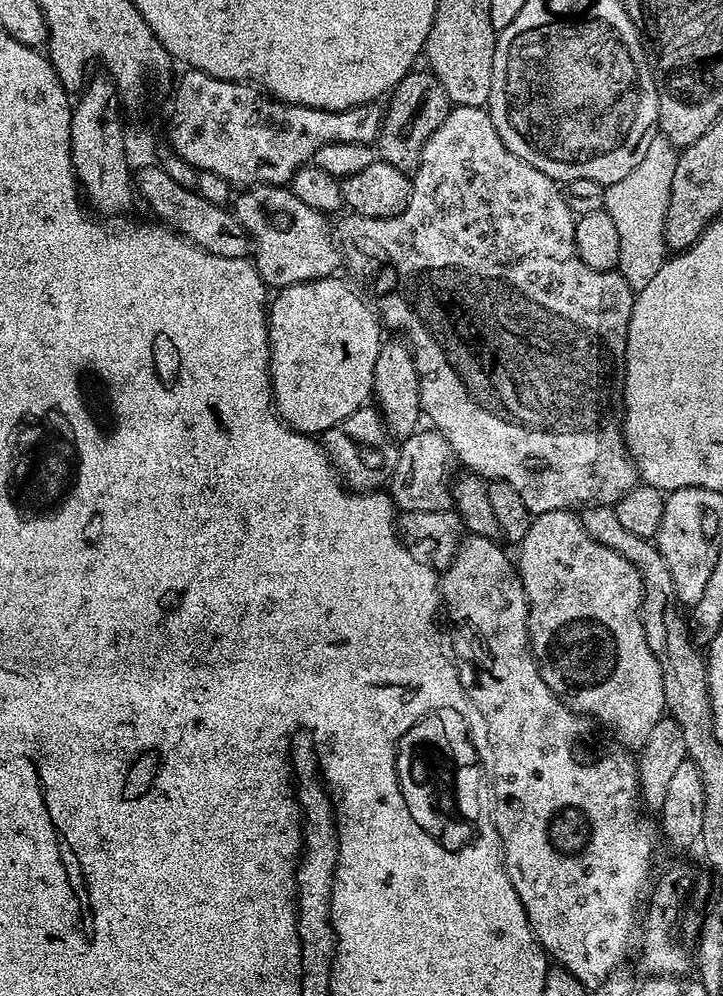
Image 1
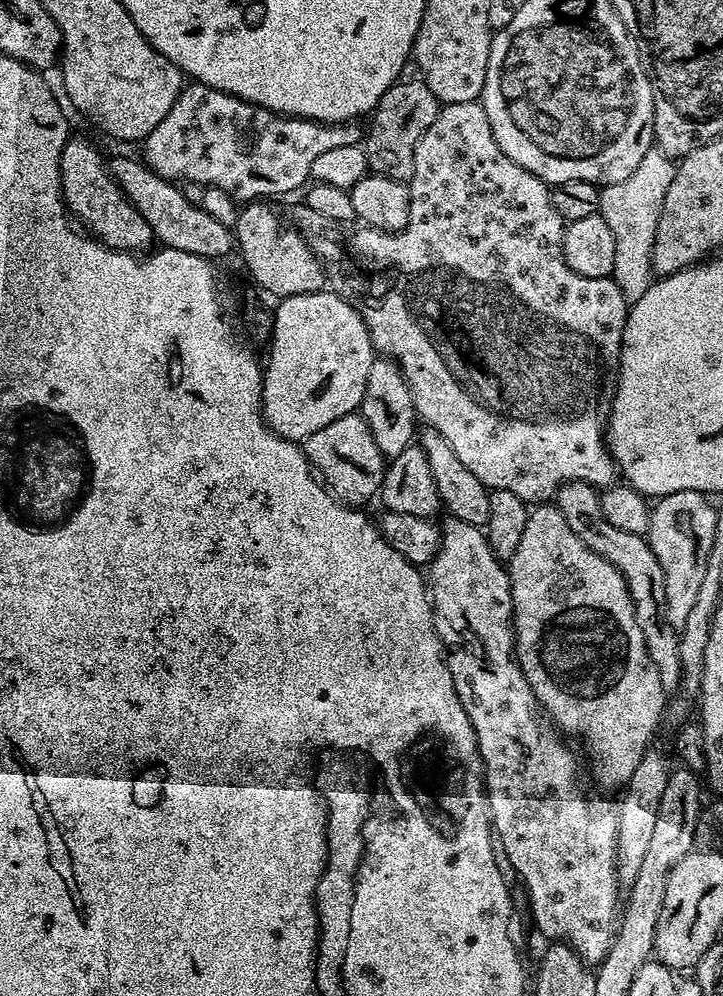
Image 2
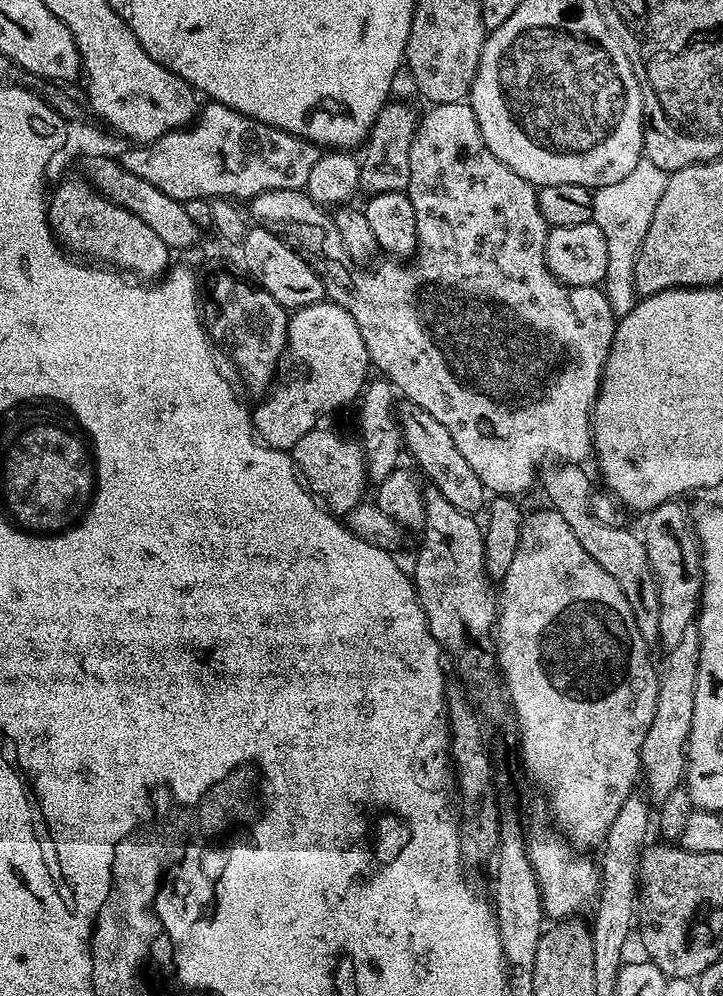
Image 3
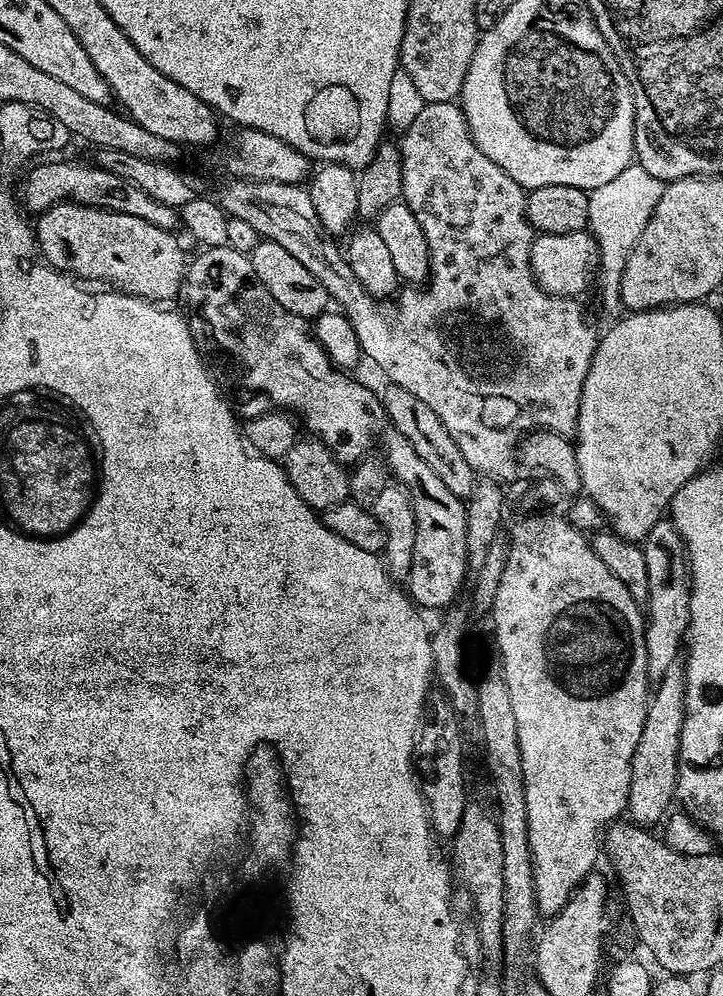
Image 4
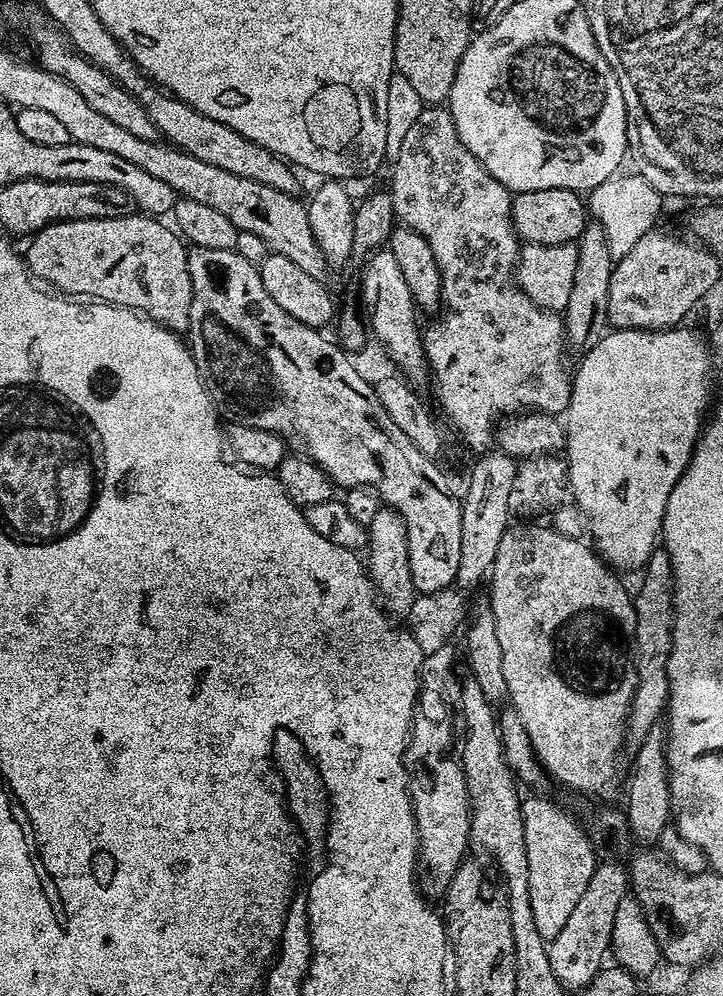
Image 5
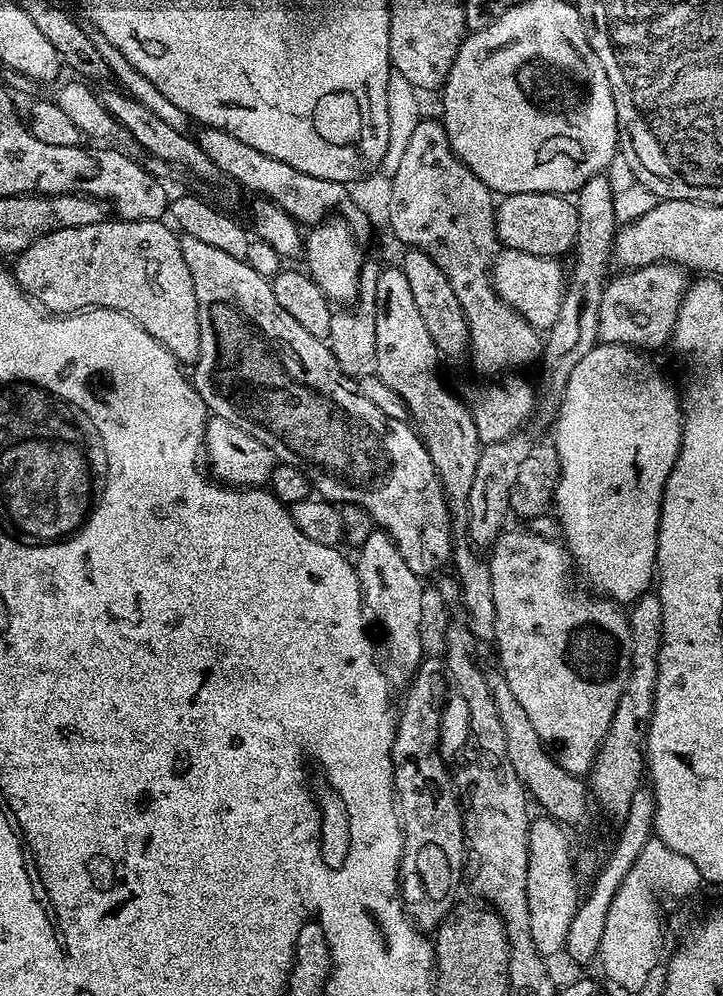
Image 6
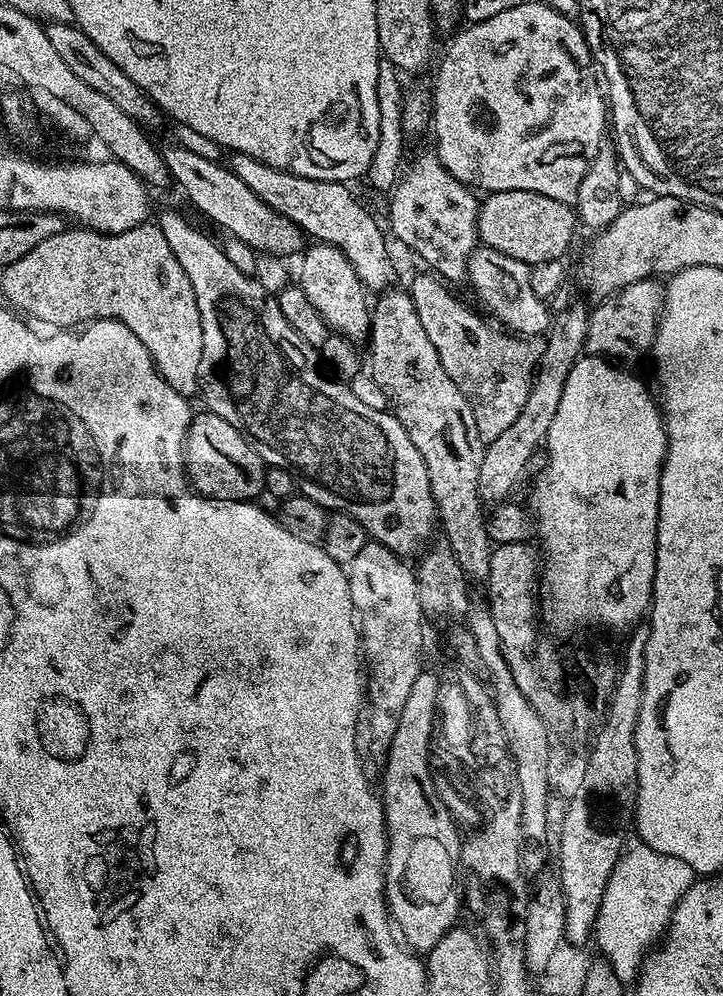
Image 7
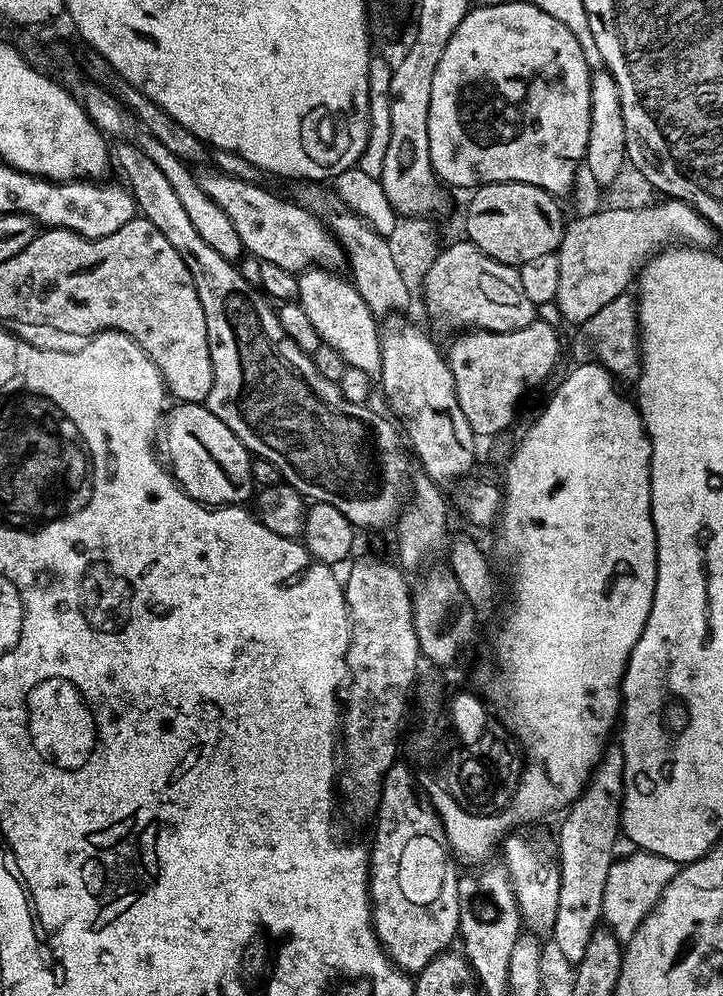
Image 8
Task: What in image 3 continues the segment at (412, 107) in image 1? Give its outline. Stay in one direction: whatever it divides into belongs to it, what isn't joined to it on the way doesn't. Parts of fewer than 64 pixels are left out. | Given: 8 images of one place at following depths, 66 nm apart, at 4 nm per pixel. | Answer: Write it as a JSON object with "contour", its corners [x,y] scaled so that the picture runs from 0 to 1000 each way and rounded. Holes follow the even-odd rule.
{"contour":[[[541,101],[533,103],[528,111],[520,113],[519,124],[510,130],[509,140],[503,145],[503,157],[498,159],[498,189],[508,196],[523,194],[563,192],[567,181],[567,147],[580,124],[580,113],[570,108],[571,105],[560,101]]]}

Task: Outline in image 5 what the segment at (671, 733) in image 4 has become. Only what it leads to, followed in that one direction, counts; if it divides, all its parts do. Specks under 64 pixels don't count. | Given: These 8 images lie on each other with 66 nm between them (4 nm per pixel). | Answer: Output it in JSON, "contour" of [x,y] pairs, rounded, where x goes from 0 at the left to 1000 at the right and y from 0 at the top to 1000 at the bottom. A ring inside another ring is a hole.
{"contour":[[[909,729],[893,737],[888,749],[878,752],[877,759],[880,764],[874,767],[874,776],[867,776],[866,787],[869,783],[869,800],[860,806],[860,814],[869,821],[869,835],[880,843],[887,843],[887,848],[896,849],[907,845],[918,830],[927,827],[927,818],[929,815],[929,806],[927,805],[927,785],[924,784],[924,766],[921,765],[921,735],[917,730]]]}

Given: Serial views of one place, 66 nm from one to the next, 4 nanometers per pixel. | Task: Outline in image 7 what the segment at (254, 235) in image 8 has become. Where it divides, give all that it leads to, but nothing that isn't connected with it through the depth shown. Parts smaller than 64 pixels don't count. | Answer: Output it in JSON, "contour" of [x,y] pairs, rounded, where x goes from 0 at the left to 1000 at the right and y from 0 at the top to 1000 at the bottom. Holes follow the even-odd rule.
{"contour":[[[238,145],[234,149],[228,148],[225,154],[227,162],[241,185],[243,181],[245,187],[260,196],[267,207],[288,220],[295,221],[296,224],[306,225],[314,236],[343,244],[355,254],[382,254],[383,257],[391,259],[398,257],[397,253],[404,253],[409,248],[412,248],[411,250],[416,248],[418,234],[415,229],[401,219],[382,213],[357,195],[349,193],[346,187],[340,187],[340,183],[335,183],[335,179],[329,179],[329,175],[321,173],[320,168],[310,166],[308,169],[302,162],[292,161],[290,158],[281,157],[279,154],[270,153],[268,150],[259,149],[254,145]]]}

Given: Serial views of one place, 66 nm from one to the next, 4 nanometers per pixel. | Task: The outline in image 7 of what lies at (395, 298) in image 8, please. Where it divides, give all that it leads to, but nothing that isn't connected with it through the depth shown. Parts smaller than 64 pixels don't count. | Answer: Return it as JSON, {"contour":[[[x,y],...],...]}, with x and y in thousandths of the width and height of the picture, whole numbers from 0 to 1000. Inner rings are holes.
{"contour":[[[333,153],[320,154],[318,160],[321,173],[329,175],[329,179],[335,179],[335,183],[340,183],[340,187],[346,187],[346,191],[382,213],[401,219],[416,234],[426,236],[427,233],[433,242],[461,245],[473,251],[508,292],[528,293],[549,282],[534,252],[533,230],[526,229],[521,221],[492,201],[477,184],[467,181],[436,181],[405,173],[393,173]]]}

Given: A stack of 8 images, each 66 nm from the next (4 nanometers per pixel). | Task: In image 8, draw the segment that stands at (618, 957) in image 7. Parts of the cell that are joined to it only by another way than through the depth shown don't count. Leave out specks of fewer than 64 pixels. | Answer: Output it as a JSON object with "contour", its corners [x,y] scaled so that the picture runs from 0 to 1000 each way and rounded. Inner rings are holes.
{"contour":[[[884,853],[848,864],[838,880],[838,891],[834,895],[833,924],[859,946],[866,946],[876,940],[893,918],[913,904],[914,896],[935,880],[938,869],[914,859],[899,858]]]}

